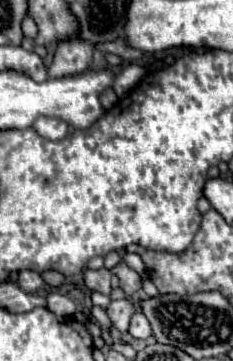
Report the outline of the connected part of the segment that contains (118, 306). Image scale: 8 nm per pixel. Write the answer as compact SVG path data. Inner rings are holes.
M130 298L112 300L106 312L108 312L108 316L110 316L110 320L112 320L112 324L114 324L116 330L128 332L130 318L132 318L132 314L136 312L136 304L134 304Z

